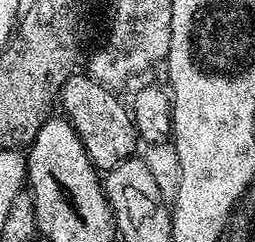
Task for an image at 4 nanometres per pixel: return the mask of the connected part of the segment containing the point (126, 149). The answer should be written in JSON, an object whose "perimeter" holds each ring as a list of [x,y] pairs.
{"perimeter":[[[73,73],[62,85],[58,107],[63,118],[76,130],[90,161],[101,173],[113,171],[118,164],[133,158],[138,134],[133,123],[133,112],[119,99],[117,92],[94,81],[87,73]]]}

